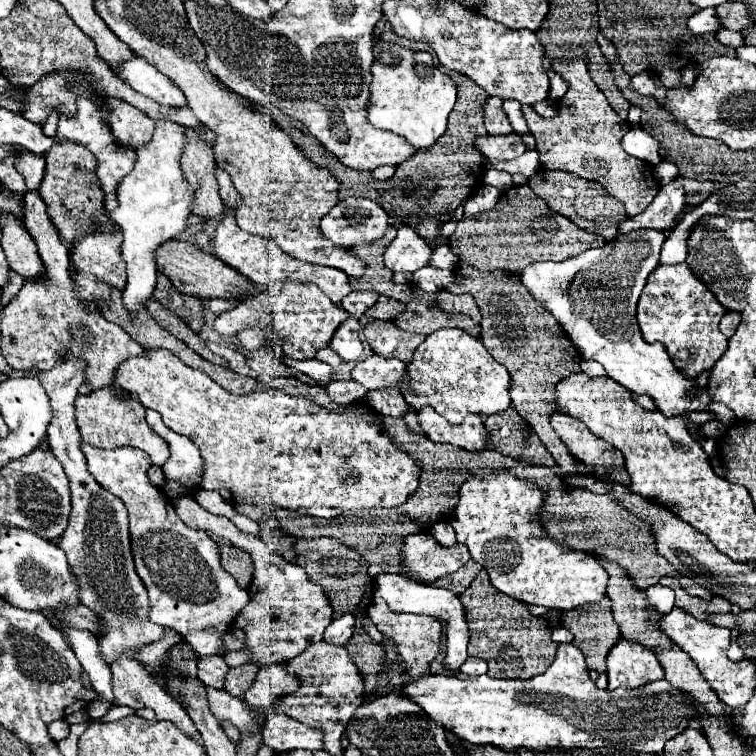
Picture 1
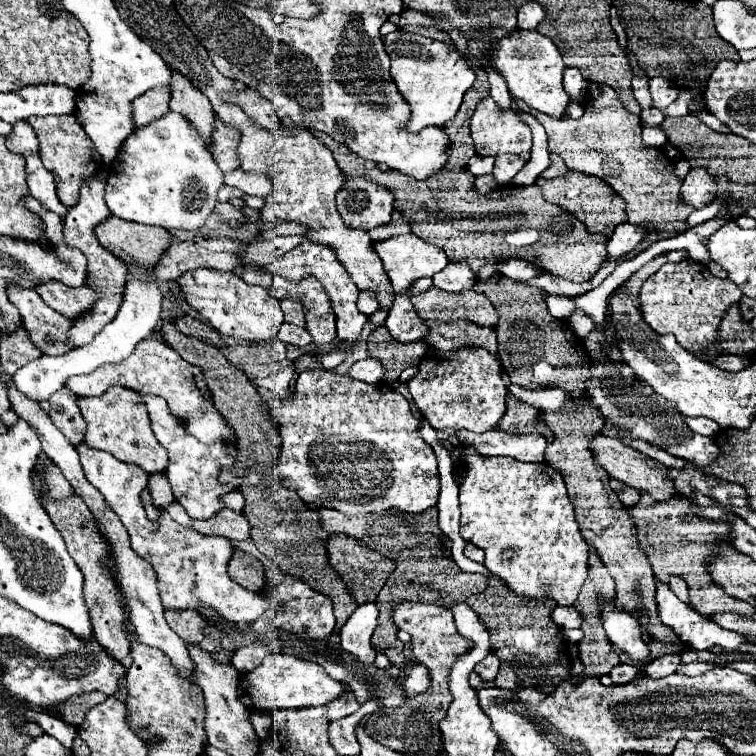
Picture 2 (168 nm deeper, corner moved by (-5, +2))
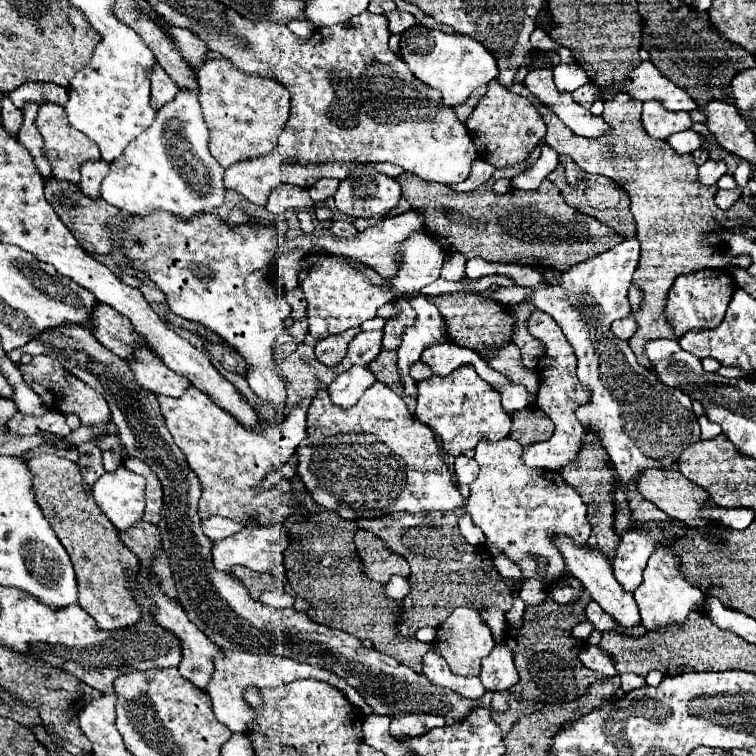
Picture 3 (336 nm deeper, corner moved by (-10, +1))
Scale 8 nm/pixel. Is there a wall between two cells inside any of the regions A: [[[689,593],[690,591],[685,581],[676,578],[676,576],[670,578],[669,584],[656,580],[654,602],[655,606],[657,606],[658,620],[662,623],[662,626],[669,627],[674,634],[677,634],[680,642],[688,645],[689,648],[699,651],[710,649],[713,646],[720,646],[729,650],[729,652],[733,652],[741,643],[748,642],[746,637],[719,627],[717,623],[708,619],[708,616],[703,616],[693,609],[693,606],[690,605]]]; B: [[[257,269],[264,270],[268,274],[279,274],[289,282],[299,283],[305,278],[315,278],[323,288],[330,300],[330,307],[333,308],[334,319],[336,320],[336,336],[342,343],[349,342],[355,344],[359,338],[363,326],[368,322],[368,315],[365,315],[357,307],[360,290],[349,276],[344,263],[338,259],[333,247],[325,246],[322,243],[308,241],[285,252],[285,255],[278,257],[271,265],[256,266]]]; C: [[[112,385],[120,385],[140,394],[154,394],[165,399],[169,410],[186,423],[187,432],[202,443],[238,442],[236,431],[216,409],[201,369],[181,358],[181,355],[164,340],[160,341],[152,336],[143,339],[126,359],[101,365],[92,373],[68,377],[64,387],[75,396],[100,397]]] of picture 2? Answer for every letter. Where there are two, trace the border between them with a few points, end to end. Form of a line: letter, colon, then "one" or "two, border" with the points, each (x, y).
A: two, border (669, 584), (668, 586), (683, 601), (689, 604)
B: one
C: one

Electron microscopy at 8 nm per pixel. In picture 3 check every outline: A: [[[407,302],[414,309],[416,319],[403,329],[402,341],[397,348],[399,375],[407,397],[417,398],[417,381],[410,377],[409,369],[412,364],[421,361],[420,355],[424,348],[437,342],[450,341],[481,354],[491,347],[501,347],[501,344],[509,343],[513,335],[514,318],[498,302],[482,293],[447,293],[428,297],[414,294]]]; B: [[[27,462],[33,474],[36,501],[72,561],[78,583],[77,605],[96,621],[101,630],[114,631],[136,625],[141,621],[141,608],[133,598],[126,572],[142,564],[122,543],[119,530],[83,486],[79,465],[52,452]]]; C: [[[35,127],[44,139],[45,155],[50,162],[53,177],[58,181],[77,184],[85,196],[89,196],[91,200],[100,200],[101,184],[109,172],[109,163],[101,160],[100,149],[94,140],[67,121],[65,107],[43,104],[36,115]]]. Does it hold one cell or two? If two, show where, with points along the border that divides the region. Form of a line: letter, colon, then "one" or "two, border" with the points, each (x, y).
A: two, border (427, 297), (445, 323), (447, 340)
B: one
C: two, border (100, 159), (87, 160), (79, 168), (79, 184)

